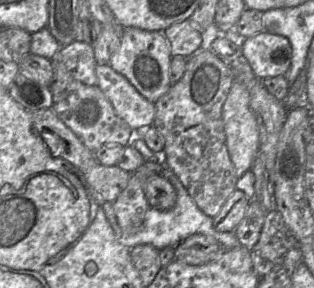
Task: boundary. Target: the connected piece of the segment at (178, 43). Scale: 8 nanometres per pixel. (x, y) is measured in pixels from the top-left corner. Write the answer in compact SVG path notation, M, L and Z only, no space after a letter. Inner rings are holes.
M188 19L176 22L162 32L172 56L191 56L202 43L202 33Z

